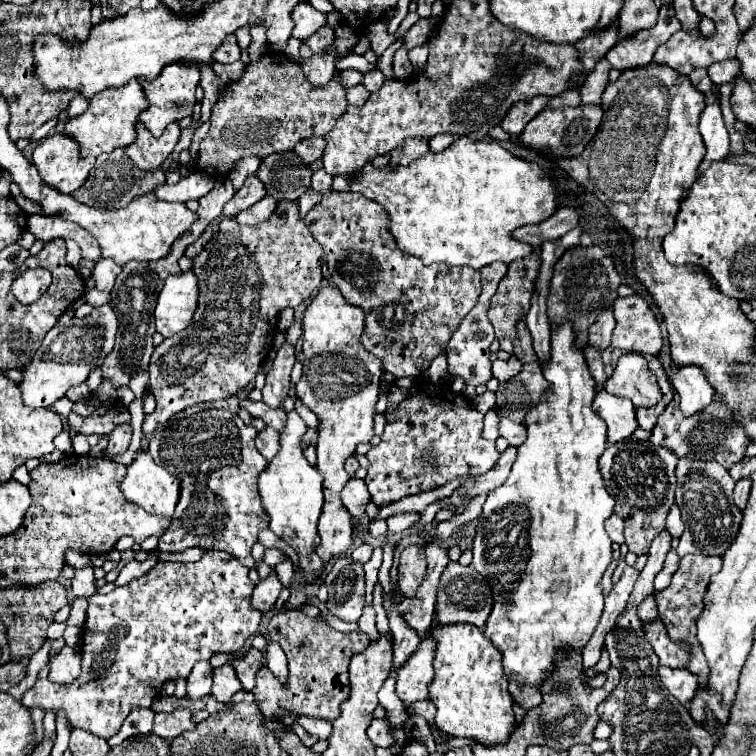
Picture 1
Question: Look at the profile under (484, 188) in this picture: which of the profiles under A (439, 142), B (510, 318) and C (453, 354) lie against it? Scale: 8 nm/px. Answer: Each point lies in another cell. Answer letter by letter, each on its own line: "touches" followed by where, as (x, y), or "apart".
A: touches (445, 148)
B: touches (520, 257)
C: touches (494, 261)

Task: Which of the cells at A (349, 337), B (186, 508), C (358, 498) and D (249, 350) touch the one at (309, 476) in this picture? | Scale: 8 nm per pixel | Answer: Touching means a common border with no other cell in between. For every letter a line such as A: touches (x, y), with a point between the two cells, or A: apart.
A: touches (319, 517)
B: touches (261, 496)
C: apart
D: apart

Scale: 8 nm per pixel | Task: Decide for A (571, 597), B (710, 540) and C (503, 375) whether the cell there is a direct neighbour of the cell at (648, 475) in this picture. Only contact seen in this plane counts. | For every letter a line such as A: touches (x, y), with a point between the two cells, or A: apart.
A: touches (604, 480)
B: touches (676, 480)
C: apart

